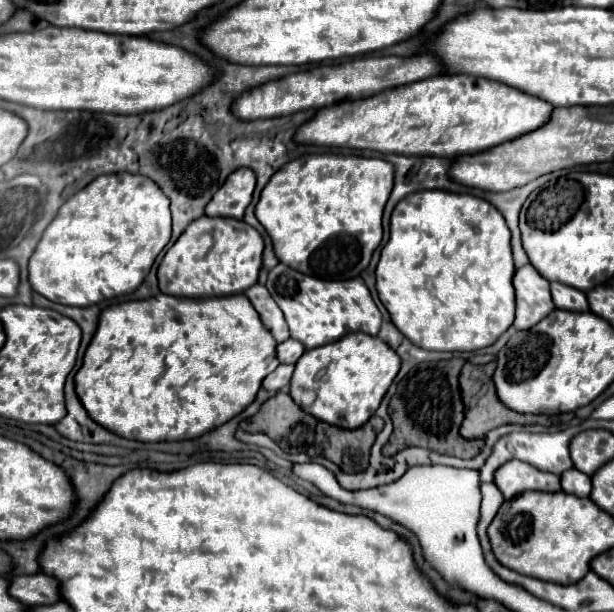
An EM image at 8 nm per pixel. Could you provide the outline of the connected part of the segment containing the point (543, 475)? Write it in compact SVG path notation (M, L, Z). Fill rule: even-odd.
M509 460L495 472L495 484L501 488L505 500L511 500L527 490L561 490L561 482L557 474L537 470L531 464L521 460Z

